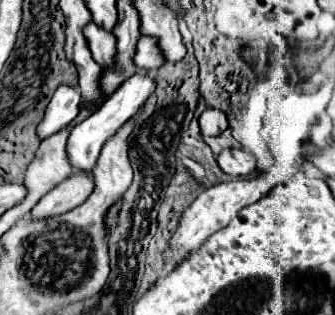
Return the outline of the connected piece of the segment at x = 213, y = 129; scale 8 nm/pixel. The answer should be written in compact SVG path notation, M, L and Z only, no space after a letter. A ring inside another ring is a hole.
M205 109L199 117L199 127L203 137L217 137L227 129L227 117L215 109Z

